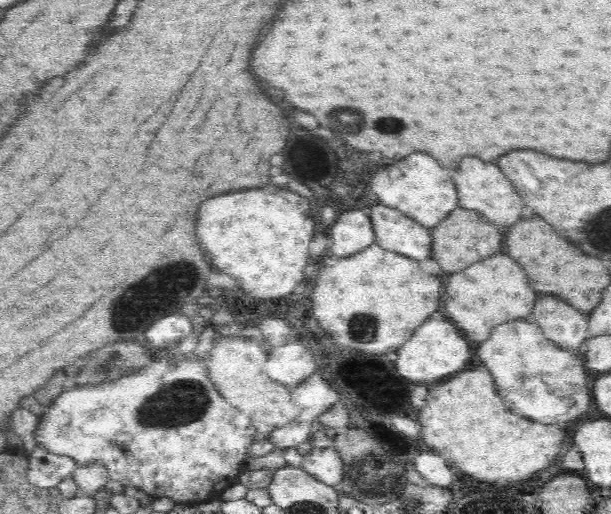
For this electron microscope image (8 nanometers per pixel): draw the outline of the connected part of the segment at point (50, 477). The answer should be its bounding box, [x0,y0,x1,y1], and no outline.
[27,445,78,489]

